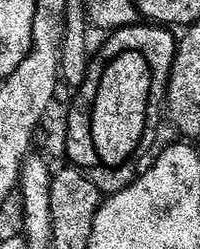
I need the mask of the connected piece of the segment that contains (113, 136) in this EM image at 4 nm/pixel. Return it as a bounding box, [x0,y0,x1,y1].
[92,51,152,165]

